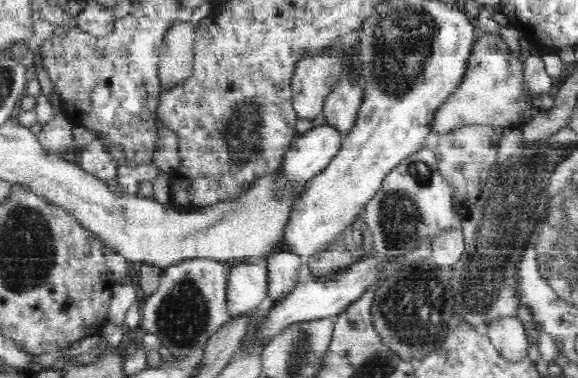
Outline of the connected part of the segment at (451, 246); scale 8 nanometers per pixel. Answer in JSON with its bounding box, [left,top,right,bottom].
[430,228,464,267]

